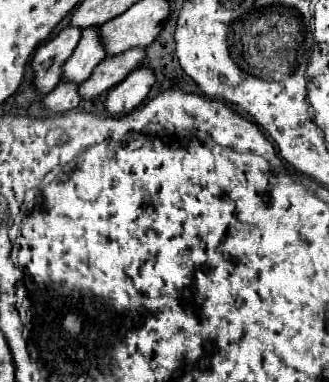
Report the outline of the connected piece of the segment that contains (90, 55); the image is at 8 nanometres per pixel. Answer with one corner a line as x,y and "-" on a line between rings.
91,25
83,29
81,41
73,53
73,57
67,61
63,71
63,81
75,81
83,83
91,77
95,65
99,65
107,57
107,51
103,47
99,27

